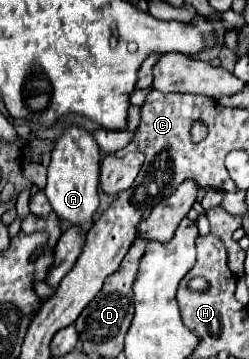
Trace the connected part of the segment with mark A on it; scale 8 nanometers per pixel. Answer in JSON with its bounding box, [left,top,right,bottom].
[44,127,100,231]

